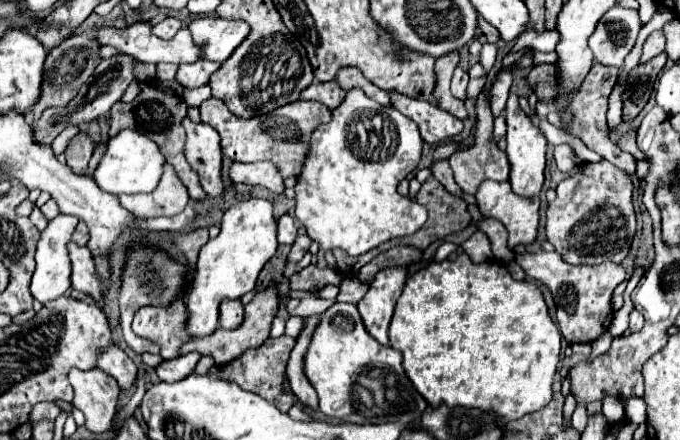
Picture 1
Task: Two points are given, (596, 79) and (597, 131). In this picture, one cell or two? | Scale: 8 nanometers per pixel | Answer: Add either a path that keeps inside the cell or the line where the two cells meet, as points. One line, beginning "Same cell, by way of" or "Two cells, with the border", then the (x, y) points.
Same cell, by way of (593, 126), (595, 131)

